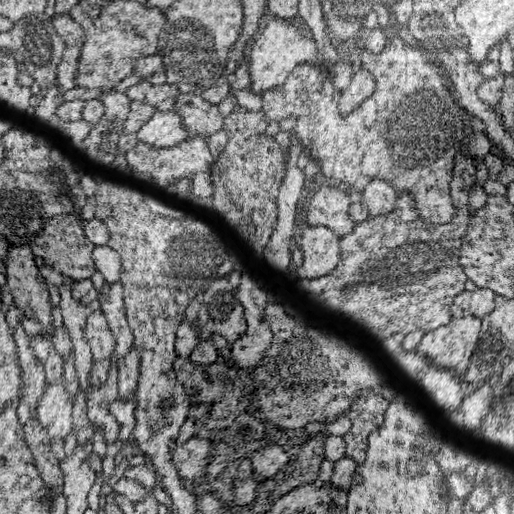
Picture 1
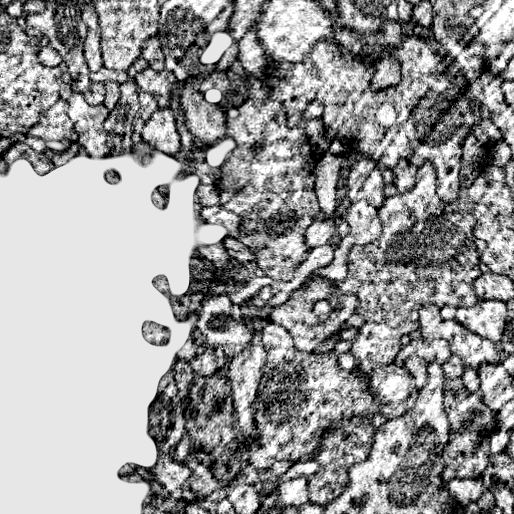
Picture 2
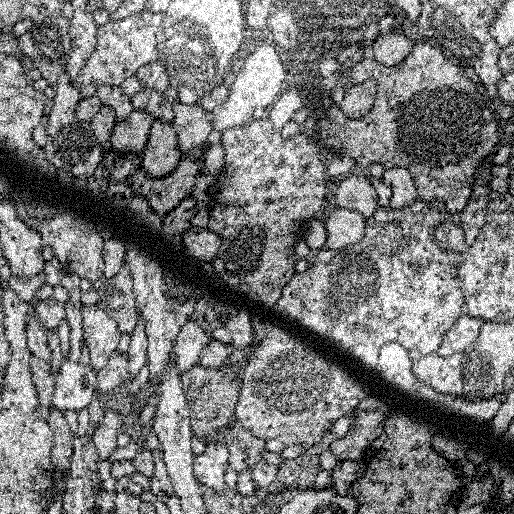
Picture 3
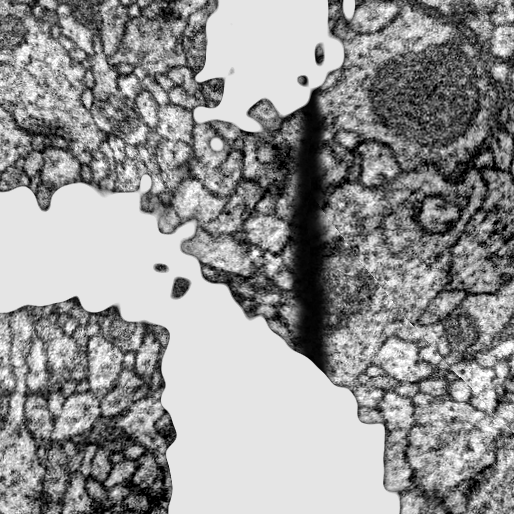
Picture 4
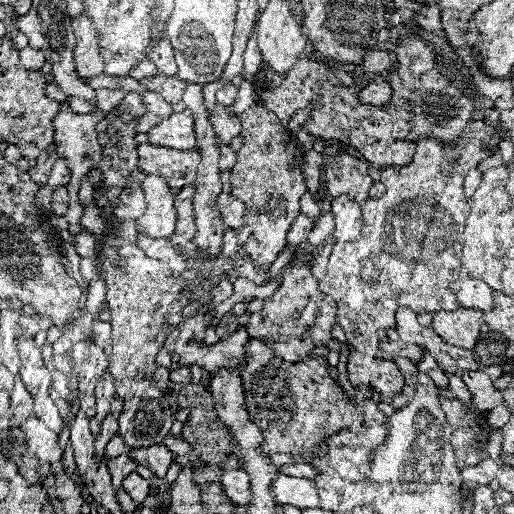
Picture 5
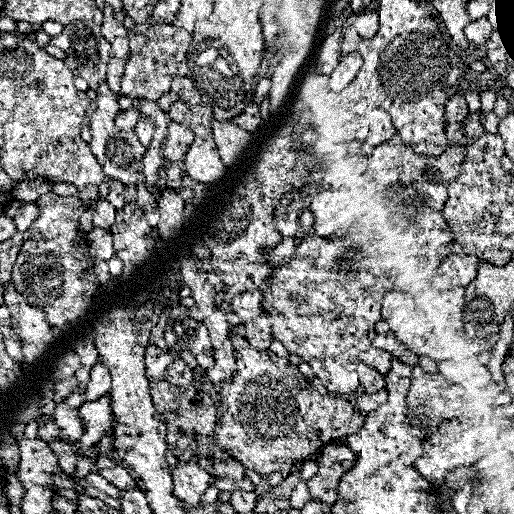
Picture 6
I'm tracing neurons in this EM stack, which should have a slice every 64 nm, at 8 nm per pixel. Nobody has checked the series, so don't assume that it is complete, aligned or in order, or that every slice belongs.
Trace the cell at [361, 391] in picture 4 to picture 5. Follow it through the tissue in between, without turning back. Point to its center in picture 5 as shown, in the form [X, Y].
[409, 369]

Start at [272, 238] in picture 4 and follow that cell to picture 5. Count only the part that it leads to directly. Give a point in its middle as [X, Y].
[233, 211]

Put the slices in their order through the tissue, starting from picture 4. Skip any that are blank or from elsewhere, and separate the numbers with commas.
4, 3, 6, 1, 2, 5

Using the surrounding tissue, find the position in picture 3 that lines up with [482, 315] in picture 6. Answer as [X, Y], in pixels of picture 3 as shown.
[480, 375]

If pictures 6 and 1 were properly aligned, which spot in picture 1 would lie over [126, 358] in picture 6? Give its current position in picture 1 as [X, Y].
[158, 337]

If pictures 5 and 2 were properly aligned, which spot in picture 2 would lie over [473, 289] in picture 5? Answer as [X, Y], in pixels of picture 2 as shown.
[494, 279]

